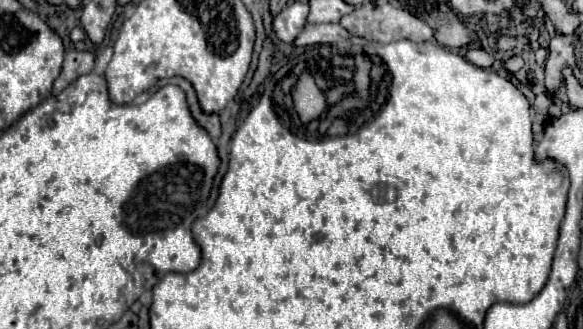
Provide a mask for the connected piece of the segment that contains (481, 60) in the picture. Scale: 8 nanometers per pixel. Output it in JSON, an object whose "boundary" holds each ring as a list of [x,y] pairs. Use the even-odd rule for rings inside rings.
{"boundary":[[[469,47],[467,53],[465,53],[465,57],[467,57],[473,65],[477,65],[477,67],[491,67],[491,65],[493,65],[491,55],[487,55],[481,47]]]}

